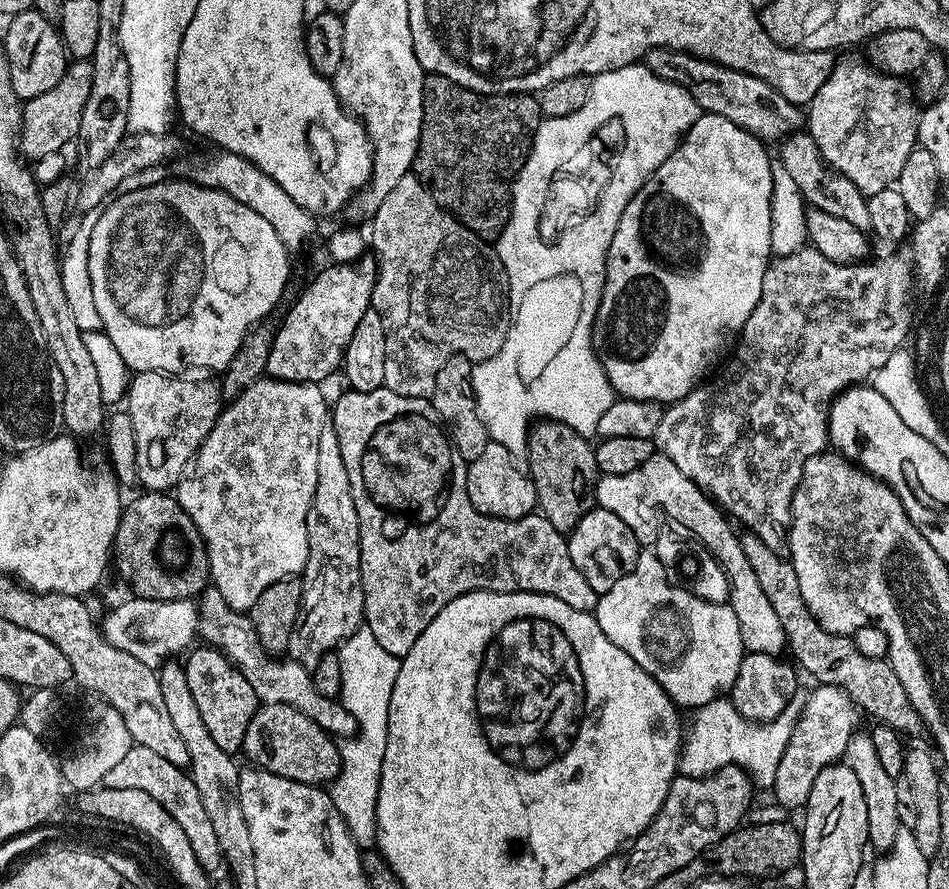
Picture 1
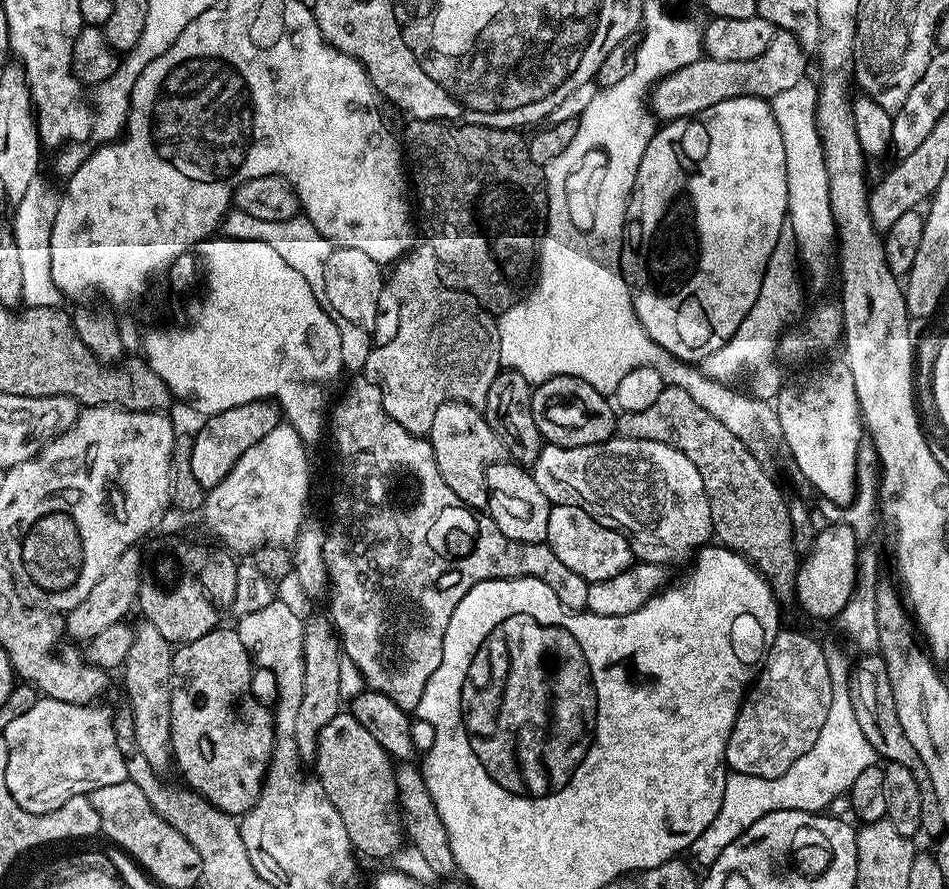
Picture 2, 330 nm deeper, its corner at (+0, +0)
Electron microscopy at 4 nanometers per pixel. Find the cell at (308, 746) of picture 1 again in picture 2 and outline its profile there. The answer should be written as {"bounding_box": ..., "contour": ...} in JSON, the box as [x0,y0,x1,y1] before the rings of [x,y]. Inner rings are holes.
{"bounding_box":[315,710,405,860],"contour":[[[341,710],[316,739],[315,779],[320,781],[326,798],[334,802],[334,810],[342,814],[346,834],[361,857],[373,856],[384,860],[400,847],[405,847],[404,818],[400,811],[396,770],[389,752],[378,746],[378,741],[347,711]]]}

